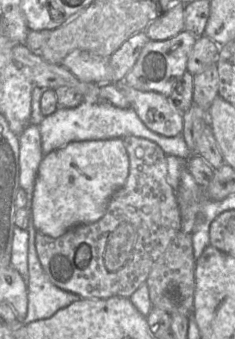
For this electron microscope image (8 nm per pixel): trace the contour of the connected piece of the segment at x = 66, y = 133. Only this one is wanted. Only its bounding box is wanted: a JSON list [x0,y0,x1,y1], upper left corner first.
[38,101,192,160]

